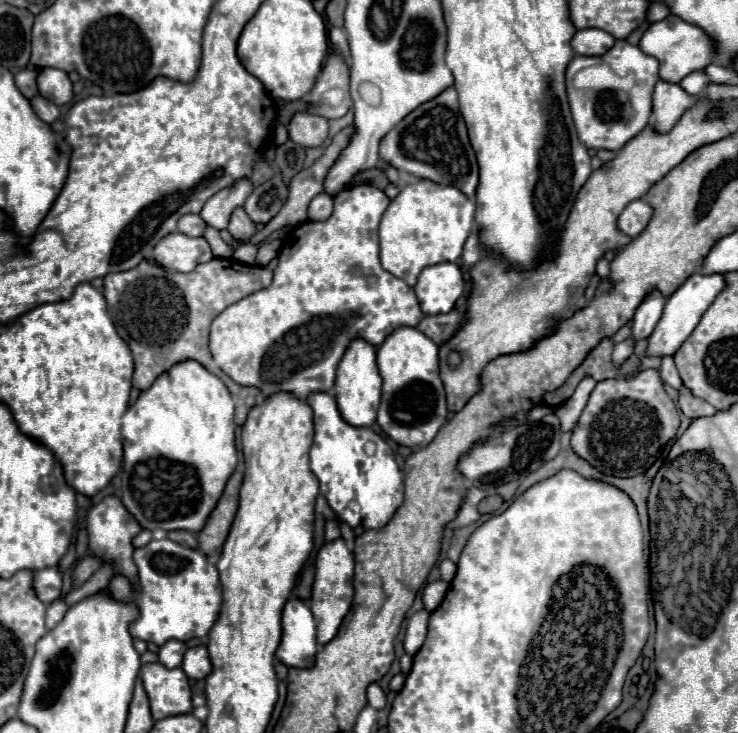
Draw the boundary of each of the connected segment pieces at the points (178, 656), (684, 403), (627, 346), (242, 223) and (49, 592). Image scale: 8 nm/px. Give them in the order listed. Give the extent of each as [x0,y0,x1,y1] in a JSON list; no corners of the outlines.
[[158,640,186,668],[680,388,716,420],[612,336,635,367],[228,208,256,240],[34,566,62,604]]

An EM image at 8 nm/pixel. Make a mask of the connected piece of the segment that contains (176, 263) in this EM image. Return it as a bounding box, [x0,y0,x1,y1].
[154,232,212,272]

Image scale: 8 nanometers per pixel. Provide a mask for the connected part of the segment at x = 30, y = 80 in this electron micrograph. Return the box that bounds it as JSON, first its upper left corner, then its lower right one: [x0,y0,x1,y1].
[14,68,38,100]

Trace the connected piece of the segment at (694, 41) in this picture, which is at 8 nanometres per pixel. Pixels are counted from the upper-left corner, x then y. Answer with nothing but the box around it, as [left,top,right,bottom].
[640,16,714,84]

